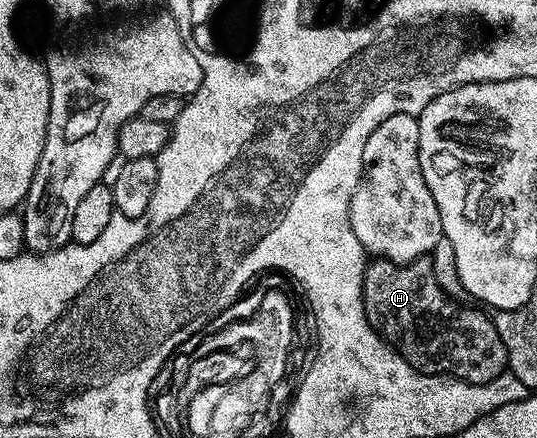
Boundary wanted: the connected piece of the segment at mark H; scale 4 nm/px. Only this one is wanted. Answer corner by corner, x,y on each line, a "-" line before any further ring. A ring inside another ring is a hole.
421,256
410,264
370,259
363,278
363,302
369,325
382,340
400,352
416,372
454,376
469,383
491,382
506,371
509,362
492,315
480,307
464,308
456,304
441,289
432,262
429,256

